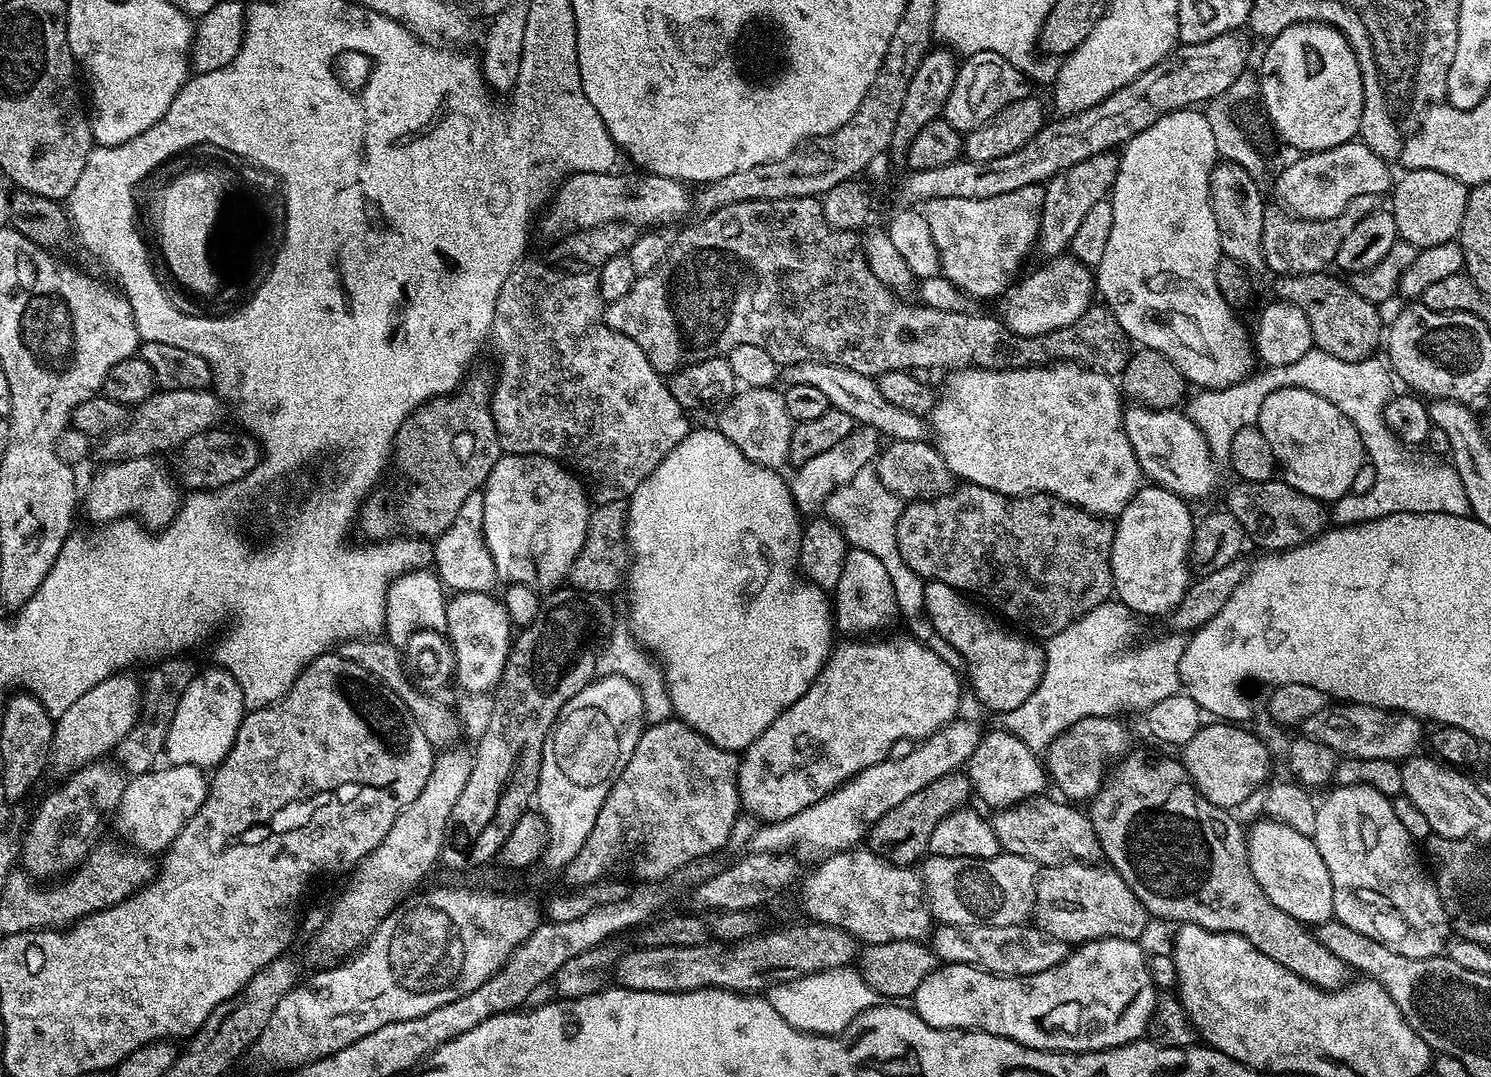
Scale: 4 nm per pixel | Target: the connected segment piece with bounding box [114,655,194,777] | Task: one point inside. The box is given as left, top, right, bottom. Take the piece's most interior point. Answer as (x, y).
(141, 750)

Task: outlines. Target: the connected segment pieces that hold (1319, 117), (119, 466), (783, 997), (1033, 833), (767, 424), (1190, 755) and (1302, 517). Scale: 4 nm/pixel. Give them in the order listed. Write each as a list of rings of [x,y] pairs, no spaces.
[[[1295,24],[1282,34],[1271,37],[1267,41],[1268,49],[1264,52],[1264,57],[1260,60],[1258,67],[1258,79],[1260,81],[1260,90],[1258,100],[1264,103],[1264,112],[1268,115],[1268,120],[1272,123],[1272,128],[1289,144],[1292,148],[1297,148],[1297,153],[1307,154],[1309,152],[1321,152],[1330,150],[1334,146],[1342,146],[1346,142],[1357,139],[1360,135],[1360,123],[1362,122],[1362,106],[1364,105],[1364,91],[1362,90],[1362,74],[1358,66],[1358,58],[1350,46],[1350,42],[1339,32],[1337,28],[1332,28],[1329,24]]]
[[[135,456],[129,460],[105,463],[104,469],[89,482],[88,493],[85,496],[83,493],[82,512],[84,510],[96,526],[135,518],[149,530],[167,528],[180,509],[182,492],[173,473],[169,469],[168,473],[158,461],[156,456]]]
[[[852,966],[810,974],[785,984],[773,984],[767,989],[766,998],[787,1024],[800,1032],[811,1032],[813,1036],[839,1036],[858,1014],[873,1007],[878,1000],[876,992],[866,986],[859,971]]]
[[[1044,799],[1024,800],[1020,804],[991,813],[994,838],[998,838],[1001,849],[1015,856],[1030,858],[1037,866],[1099,861],[1102,856],[1101,848],[1089,817],[1076,809],[1079,807],[1063,799]]]
[[[775,387],[750,388],[735,393],[723,405],[720,417],[714,421],[715,427],[729,440],[742,450],[742,454],[763,468],[779,469],[788,458],[790,450],[790,434],[794,421],[786,414],[783,395]]]
[[[1208,722],[1200,727],[1198,734],[1190,738],[1182,746],[1182,763],[1184,769],[1188,771],[1188,776],[1192,779],[1196,789],[1203,794],[1207,800],[1214,802],[1214,806],[1225,810],[1234,810],[1240,802],[1245,801],[1250,794],[1261,791],[1265,787],[1264,779],[1268,776],[1268,771],[1272,768],[1272,756],[1268,753],[1268,748],[1252,732],[1247,732],[1247,727],[1236,722]]]
[[[1283,478],[1263,480],[1261,484],[1236,482],[1228,492],[1226,511],[1238,518],[1245,537],[1268,554],[1284,552],[1310,542],[1325,531],[1330,520],[1321,501],[1302,494],[1302,490],[1292,489]]]

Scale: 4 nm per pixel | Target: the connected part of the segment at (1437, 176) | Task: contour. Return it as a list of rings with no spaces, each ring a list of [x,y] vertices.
[[[1409,168],[1403,174],[1405,176],[1395,181],[1390,192],[1390,211],[1397,237],[1410,242],[1417,250],[1456,240],[1466,214],[1469,185],[1450,178],[1450,174],[1442,174],[1442,170]]]

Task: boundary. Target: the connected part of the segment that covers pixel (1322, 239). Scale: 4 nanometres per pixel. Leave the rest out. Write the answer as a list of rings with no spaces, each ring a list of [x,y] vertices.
[[[1365,198],[1350,202],[1342,214],[1329,220],[1298,220],[1295,216],[1285,214],[1283,211],[1269,211],[1264,218],[1262,226],[1262,254],[1264,255],[1264,268],[1276,272],[1277,277],[1301,276],[1314,274],[1327,269],[1335,261],[1338,246],[1346,239],[1346,234],[1362,222],[1369,214],[1377,211],[1378,204],[1375,199]]]

